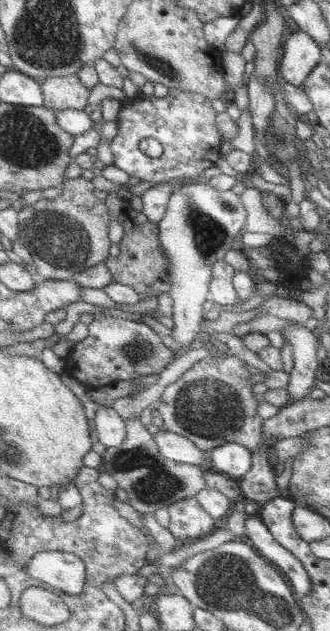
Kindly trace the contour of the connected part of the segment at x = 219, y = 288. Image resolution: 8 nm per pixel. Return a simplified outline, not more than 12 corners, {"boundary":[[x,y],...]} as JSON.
{"boundary":[[220,259],[213,266],[209,300],[218,307],[241,301],[231,279],[233,266]]}

